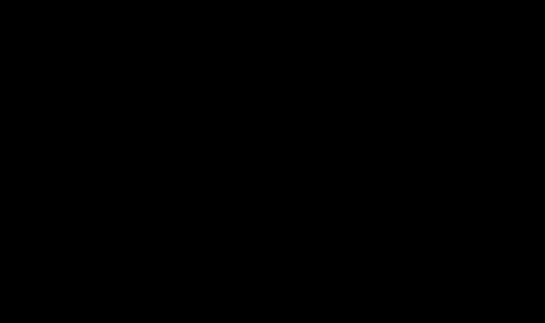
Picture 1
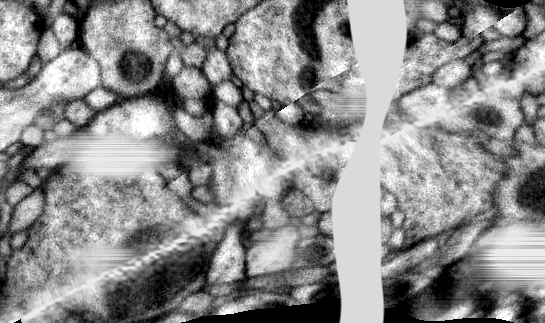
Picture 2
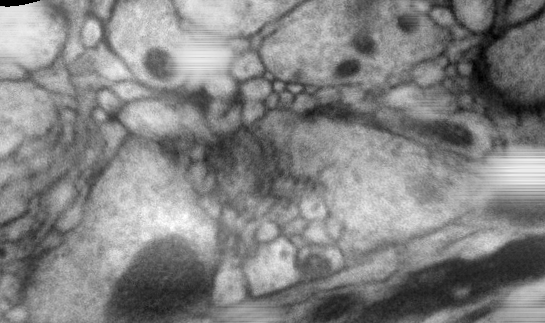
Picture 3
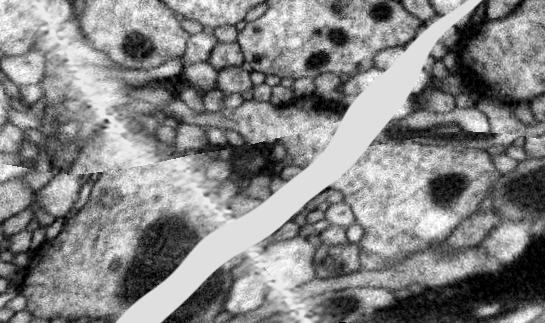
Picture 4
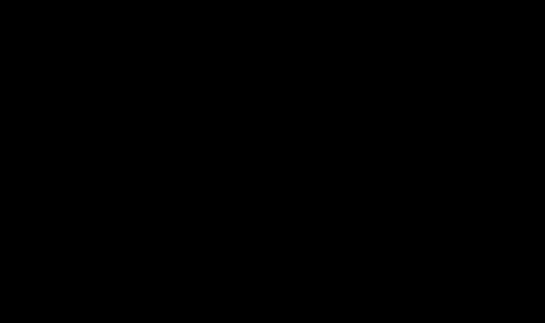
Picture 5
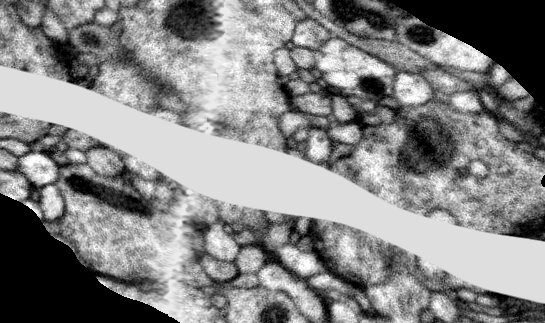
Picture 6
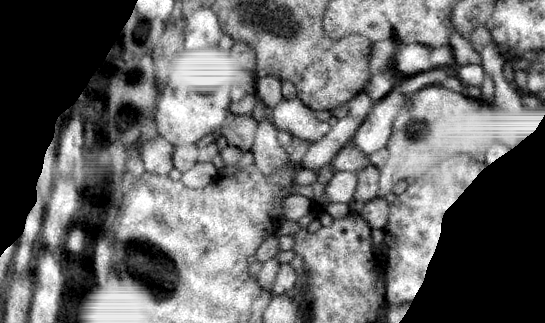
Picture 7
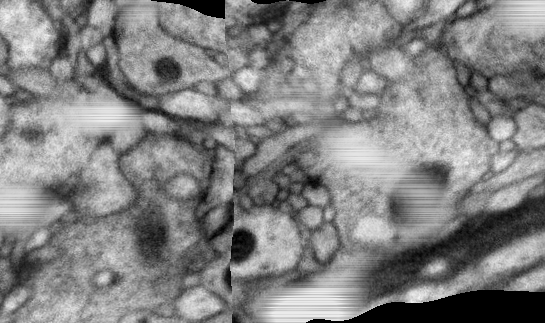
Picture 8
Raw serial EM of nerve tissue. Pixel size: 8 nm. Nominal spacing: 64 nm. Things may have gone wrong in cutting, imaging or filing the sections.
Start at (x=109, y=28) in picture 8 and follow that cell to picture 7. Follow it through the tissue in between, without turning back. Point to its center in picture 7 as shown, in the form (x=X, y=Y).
(x=508, y=101)

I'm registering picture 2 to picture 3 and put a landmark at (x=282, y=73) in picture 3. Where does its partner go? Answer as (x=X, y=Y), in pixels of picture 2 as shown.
(x=248, y=81)

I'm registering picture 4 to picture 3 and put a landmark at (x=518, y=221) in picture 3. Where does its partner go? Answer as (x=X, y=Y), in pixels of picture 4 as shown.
(x=525, y=214)

